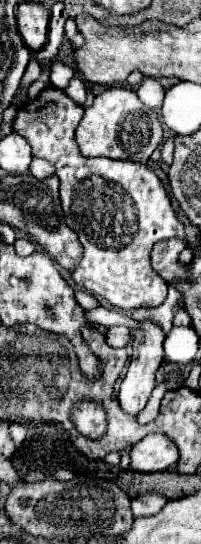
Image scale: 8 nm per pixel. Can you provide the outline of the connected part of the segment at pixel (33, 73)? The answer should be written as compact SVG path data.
M31 57L29 64L26 68L26 72L24 73L19 89L28 88L41 74L40 64Z

